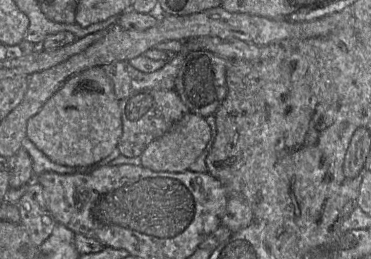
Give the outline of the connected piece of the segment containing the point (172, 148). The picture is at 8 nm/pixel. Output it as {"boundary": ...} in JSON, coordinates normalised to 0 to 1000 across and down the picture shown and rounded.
{"boundary":[[[509,432],[447,517],[410,544],[377,598],[380,641],[410,660],[493,664],[509,653],[558,564],[569,494],[550,452]]]}

